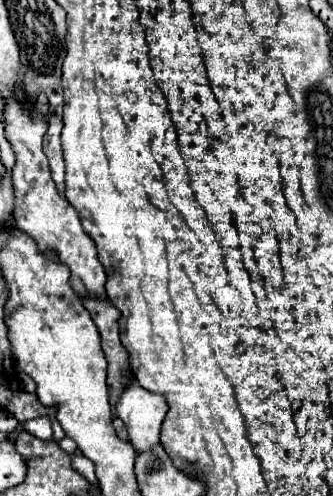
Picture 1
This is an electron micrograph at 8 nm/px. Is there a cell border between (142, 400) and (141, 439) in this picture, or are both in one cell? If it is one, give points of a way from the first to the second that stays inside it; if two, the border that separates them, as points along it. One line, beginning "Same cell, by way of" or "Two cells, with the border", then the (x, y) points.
Same cell, by way of (144, 420)

